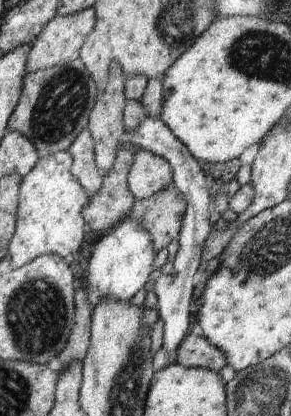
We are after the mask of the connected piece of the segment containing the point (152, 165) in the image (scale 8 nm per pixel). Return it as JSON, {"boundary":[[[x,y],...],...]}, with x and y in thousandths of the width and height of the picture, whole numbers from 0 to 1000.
{"boundary":[[[485,358],[457,377],[440,452],[464,481],[498,481],[595,442],[595,416],[570,382]]]}

